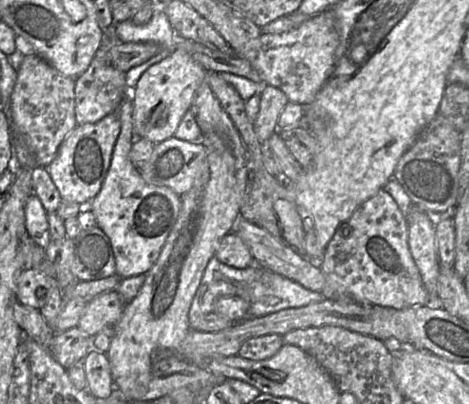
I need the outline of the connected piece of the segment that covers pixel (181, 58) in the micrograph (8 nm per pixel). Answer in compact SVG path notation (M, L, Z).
M180 47L173 48L167 57L146 70L136 87L130 90L135 136L148 139L154 144L172 137L184 114L190 109L207 72L187 51Z

